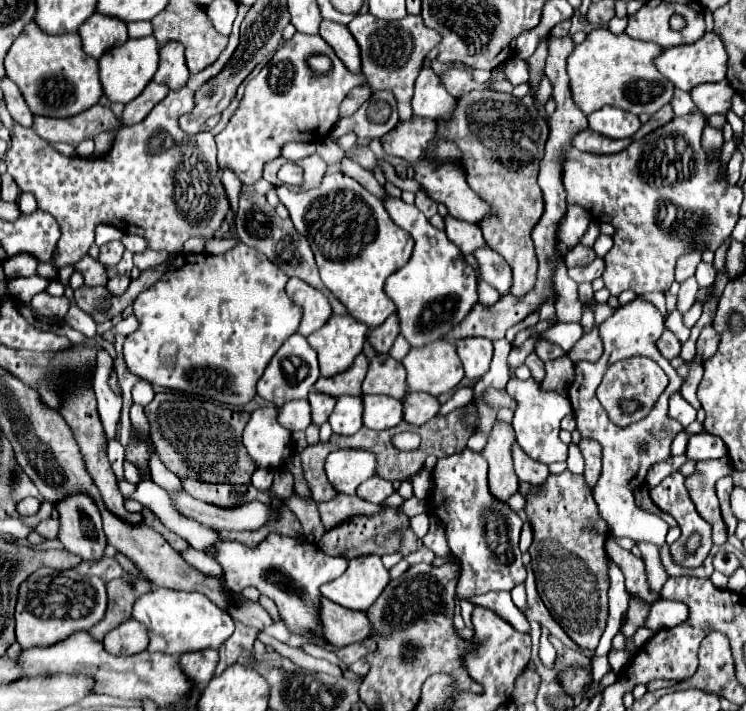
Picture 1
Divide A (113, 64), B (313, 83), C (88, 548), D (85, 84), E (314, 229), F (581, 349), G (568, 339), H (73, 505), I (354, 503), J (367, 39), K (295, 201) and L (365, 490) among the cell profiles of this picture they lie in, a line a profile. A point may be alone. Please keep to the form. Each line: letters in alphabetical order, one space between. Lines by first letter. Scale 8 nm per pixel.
A
B
C H
D
E K
F
G
I
J
L

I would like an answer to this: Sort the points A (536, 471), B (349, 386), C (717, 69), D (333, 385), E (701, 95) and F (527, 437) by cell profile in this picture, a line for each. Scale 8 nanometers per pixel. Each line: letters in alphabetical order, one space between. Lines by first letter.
A
B D
C
E
F

